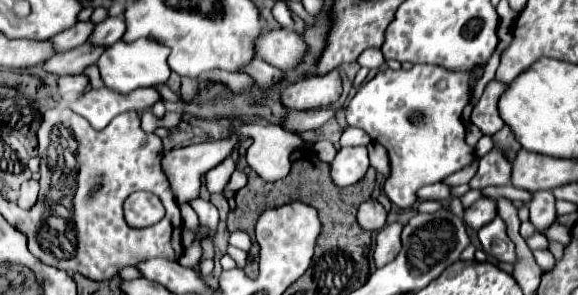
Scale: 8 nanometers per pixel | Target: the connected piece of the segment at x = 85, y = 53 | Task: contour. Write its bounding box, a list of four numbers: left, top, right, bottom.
[42,44,104,74]

